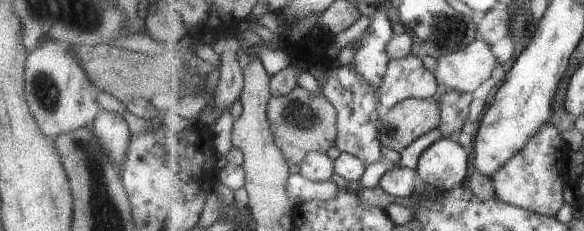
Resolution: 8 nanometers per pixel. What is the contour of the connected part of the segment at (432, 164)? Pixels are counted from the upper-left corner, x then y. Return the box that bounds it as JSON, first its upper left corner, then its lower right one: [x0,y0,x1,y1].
[418,137,472,190]

